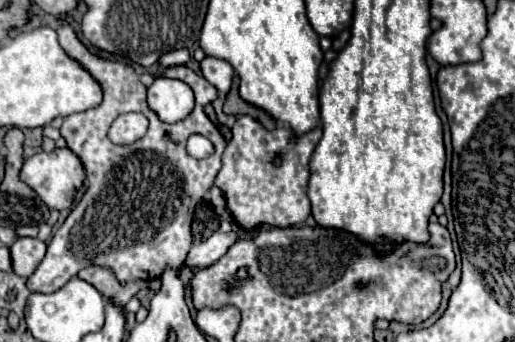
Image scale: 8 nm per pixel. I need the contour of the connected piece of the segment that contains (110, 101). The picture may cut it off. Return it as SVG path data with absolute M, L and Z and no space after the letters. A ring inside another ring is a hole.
M70 25L58 29L58 39L64 51L76 59L104 89L104 103L96 109L76 113L76 119L68 115L60 127L68 149L72 149L84 163L88 177L88 191L82 201L72 209L62 227L54 233L46 257L36 271L26 279L26 287L32 293L52 293L64 287L80 269L98 265L114 271L120 283L132 279L160 277L164 265L184 267L184 257L192 245L192 213L194 207L212 189L220 171L220 157L226 147L220 131L210 123L202 111L204 103L212 103L218 97L204 77L196 75L190 67L180 65L182 81L194 91L196 105L188 119L180 123L160 123L154 111L146 103L146 87L130 65L108 61L92 55L76 37ZM128 111L140 111L148 117L150 127L146 135L132 145L114 145L108 139L110 123ZM192 133L208 137L214 145L214 153L208 159L194 159L186 151L186 141Z

